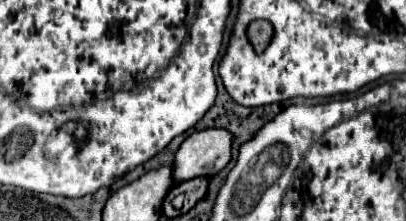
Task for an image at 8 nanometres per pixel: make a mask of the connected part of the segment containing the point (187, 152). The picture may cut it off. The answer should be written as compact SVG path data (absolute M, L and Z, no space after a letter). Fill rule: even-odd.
M225 128L193 132L175 154L177 184L197 176L215 176L231 162L231 144L231 132Z

